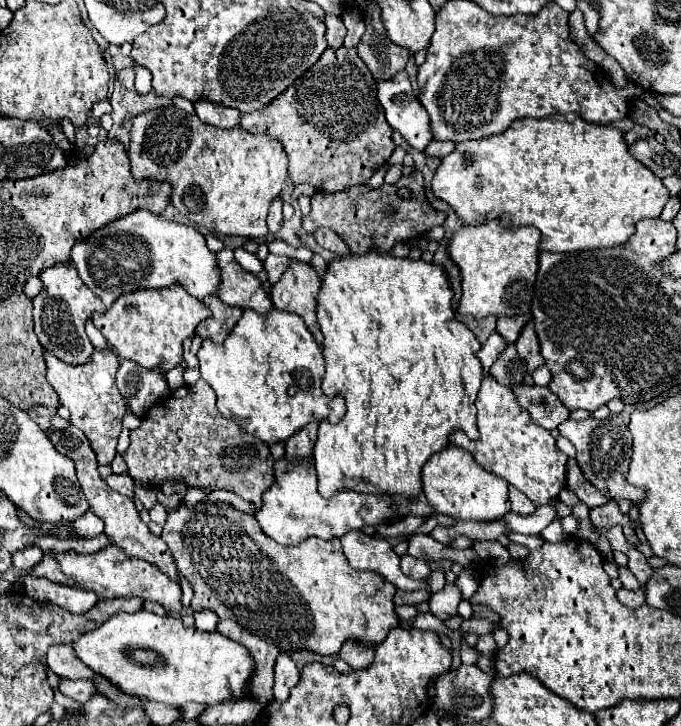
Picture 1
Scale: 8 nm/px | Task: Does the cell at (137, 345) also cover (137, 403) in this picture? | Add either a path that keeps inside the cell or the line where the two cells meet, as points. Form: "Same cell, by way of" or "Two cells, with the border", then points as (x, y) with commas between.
Two cells, with the border (119, 360), (132, 360), (138, 363), (138, 365), (145, 367), (146, 369), (160, 370), (160, 373), (165, 374)

